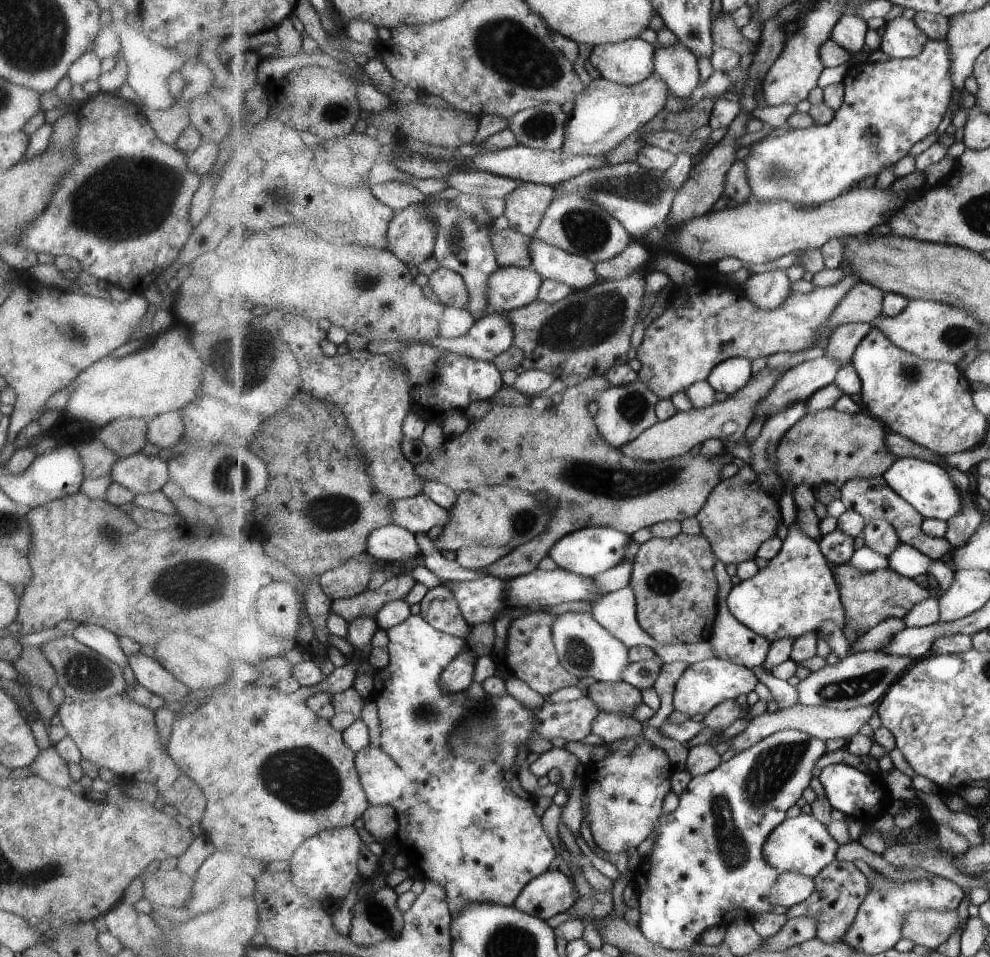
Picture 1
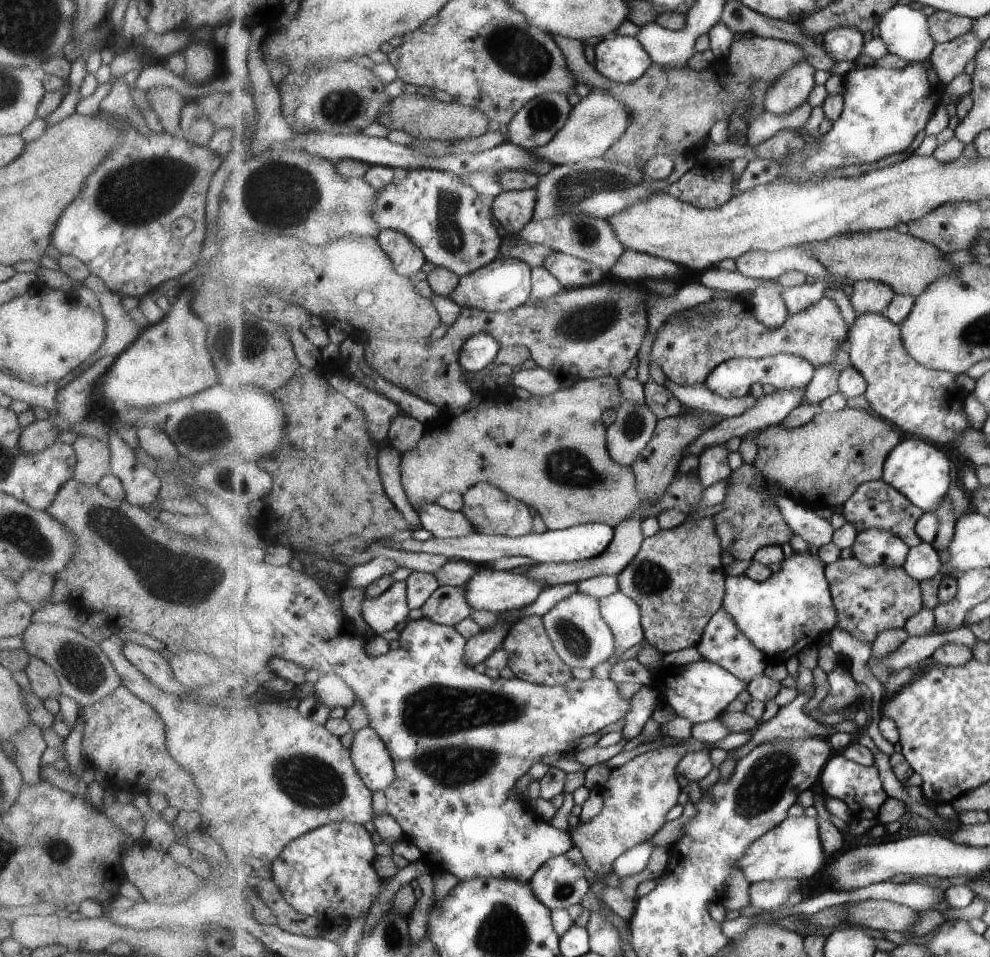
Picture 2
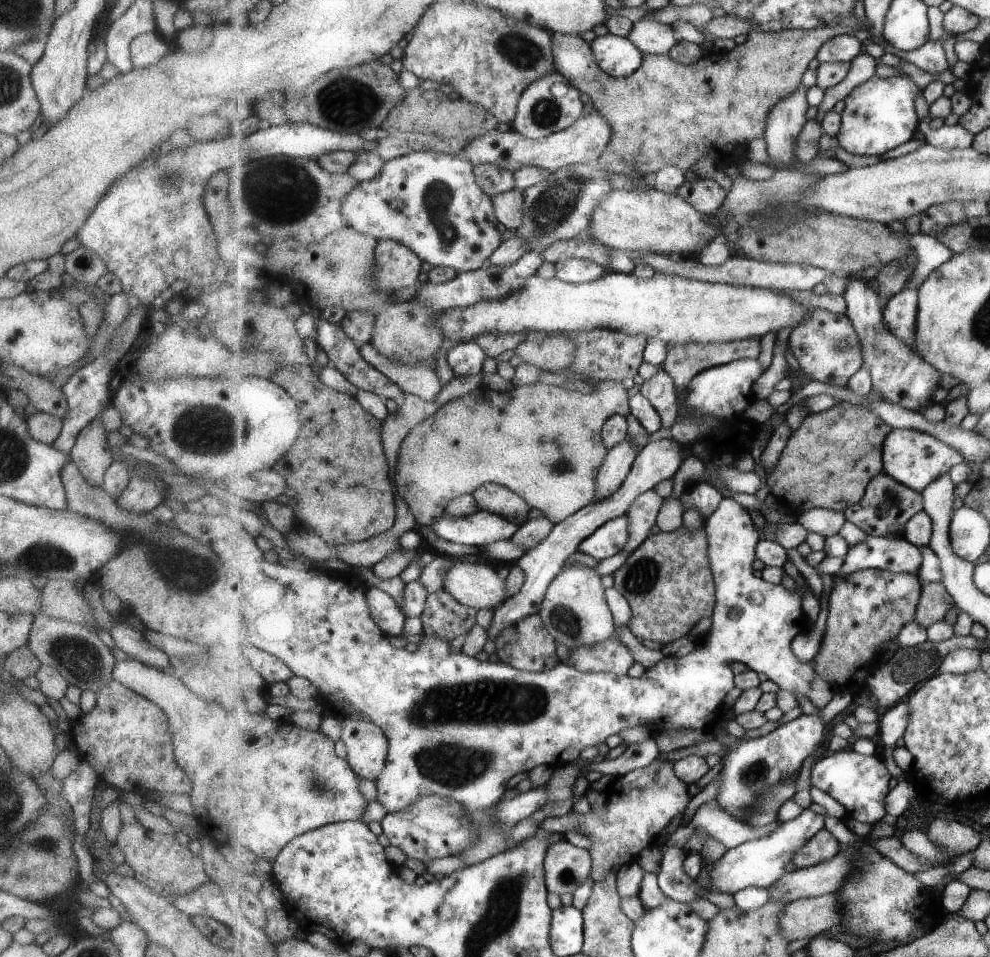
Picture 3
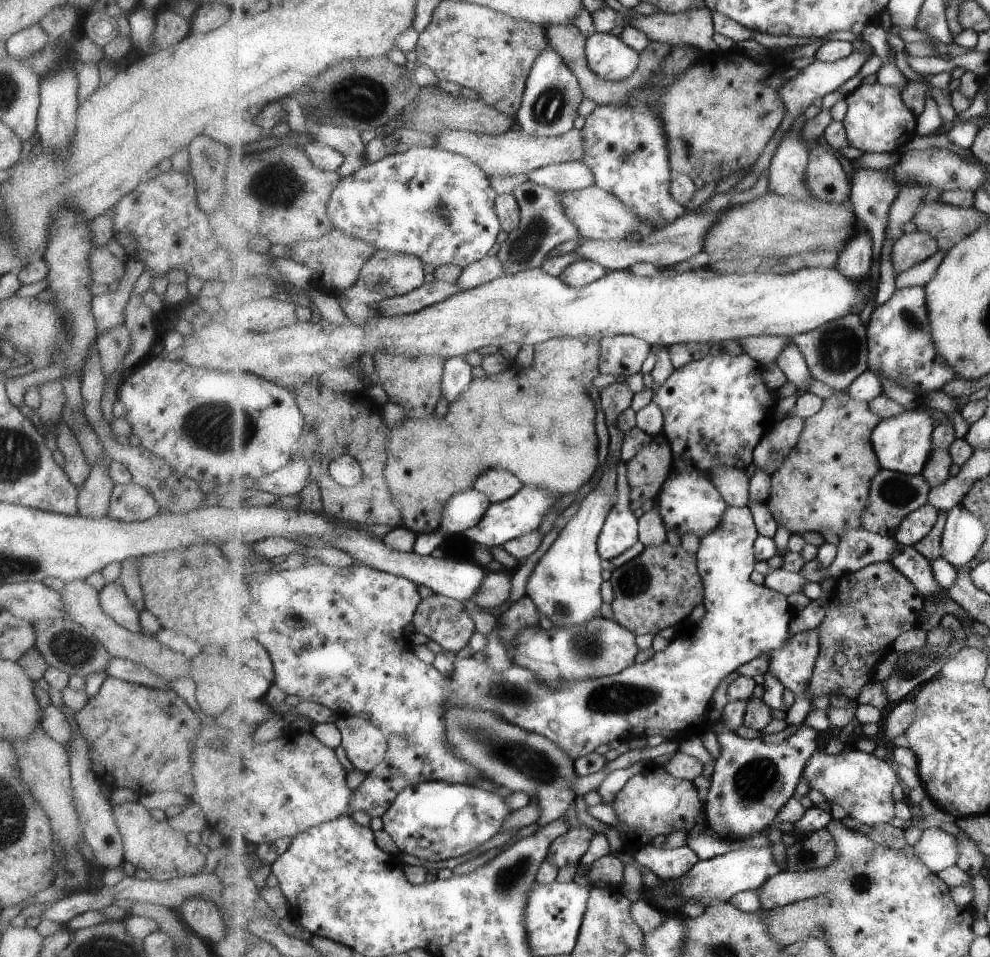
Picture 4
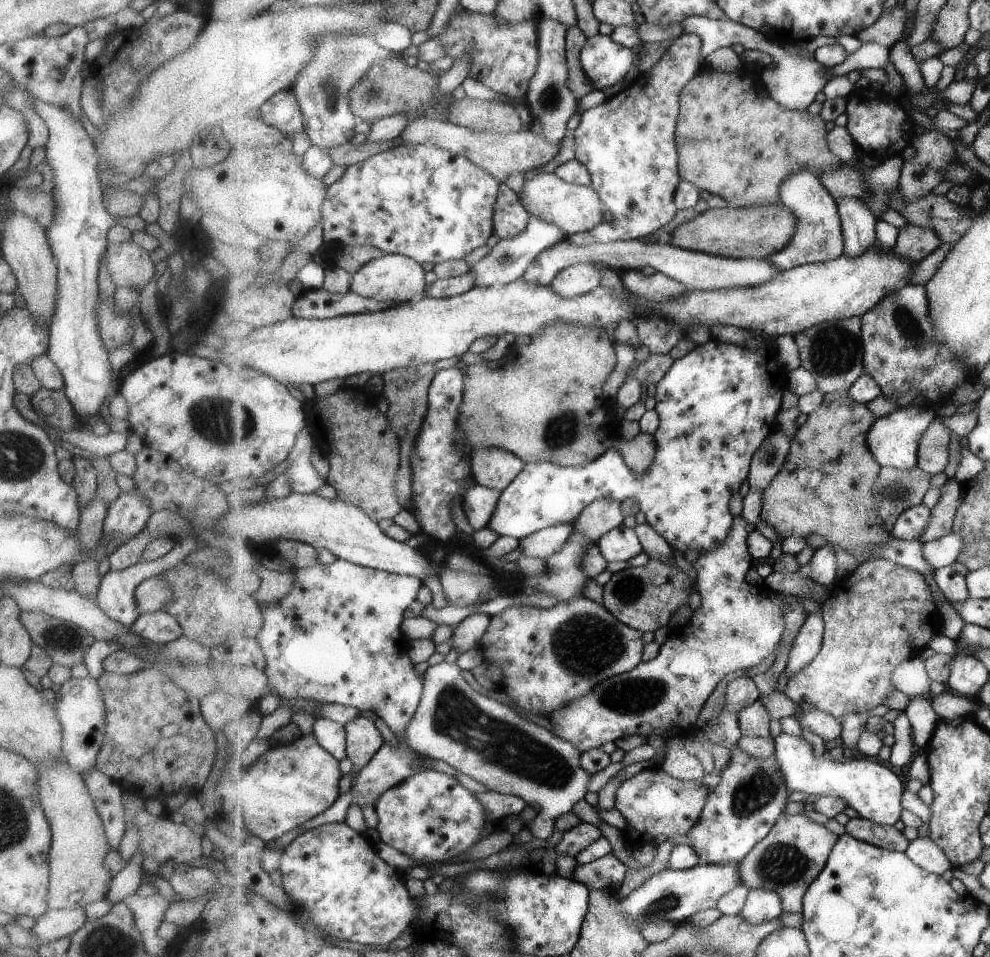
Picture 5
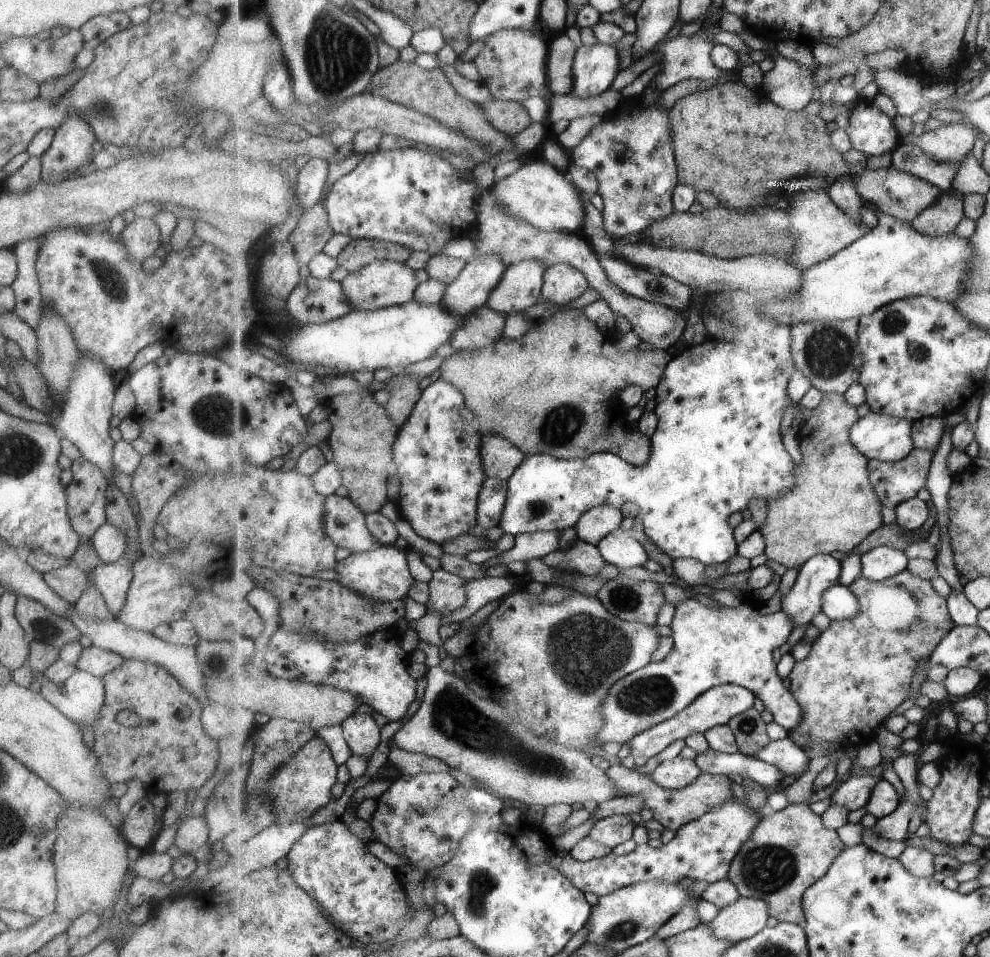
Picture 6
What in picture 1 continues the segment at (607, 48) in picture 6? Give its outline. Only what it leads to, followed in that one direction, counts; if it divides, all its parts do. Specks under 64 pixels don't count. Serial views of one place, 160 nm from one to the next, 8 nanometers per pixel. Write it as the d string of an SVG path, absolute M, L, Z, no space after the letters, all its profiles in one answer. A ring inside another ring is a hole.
M643 38L597 45L589 60L601 77L622 85L636 85L656 71L655 44Z

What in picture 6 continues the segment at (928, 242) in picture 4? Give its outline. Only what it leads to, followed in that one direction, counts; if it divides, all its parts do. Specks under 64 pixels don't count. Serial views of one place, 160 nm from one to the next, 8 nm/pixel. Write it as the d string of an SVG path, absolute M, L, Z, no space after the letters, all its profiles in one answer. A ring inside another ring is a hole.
M944 191L935 205L929 205L912 225L924 235L938 237L955 232L966 217L964 195L958 191Z

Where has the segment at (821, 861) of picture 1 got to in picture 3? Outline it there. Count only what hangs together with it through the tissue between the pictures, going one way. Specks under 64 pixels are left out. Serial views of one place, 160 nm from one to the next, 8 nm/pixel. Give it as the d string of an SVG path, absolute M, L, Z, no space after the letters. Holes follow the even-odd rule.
M805 809L803 814L794 820L780 822L779 826L763 838L745 842L729 849L719 860L705 866L711 884L711 891L734 896L737 892L751 886L771 888L787 872L785 865L793 863L793 858L807 846L815 836L826 829L825 815Z

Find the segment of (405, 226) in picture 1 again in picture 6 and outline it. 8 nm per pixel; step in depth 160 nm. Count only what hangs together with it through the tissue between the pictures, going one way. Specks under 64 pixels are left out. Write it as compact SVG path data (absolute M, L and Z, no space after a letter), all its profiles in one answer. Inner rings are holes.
M380 260L350 272L341 282L346 299L355 311L372 311L399 306L414 299L417 287L421 284L407 263Z

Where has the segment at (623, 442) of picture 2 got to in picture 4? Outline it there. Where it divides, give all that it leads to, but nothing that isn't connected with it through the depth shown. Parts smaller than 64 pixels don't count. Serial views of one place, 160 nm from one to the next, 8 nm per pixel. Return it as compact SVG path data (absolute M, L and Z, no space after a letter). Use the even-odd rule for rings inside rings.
M596 488L596 490L584 500L580 511L568 522L568 525L560 532L556 540L547 550L547 552L538 560L525 588L525 594L529 595L538 608L543 612L555 625L572 627L584 624L588 620L595 618L601 612L601 605L604 598L601 587L604 584L603 576L603 558L598 549L598 538L604 528L605 521L608 520L610 510L614 507L612 491L609 493L605 490Z

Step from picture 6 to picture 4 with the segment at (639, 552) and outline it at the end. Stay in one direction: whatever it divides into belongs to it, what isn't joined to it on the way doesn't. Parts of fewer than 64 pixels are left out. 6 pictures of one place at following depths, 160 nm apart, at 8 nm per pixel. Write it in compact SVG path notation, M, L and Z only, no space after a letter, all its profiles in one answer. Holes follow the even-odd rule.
M624 465L617 468L618 501L610 510L608 520L598 538L598 549L605 560L613 560L640 541L640 519L633 514L631 484Z

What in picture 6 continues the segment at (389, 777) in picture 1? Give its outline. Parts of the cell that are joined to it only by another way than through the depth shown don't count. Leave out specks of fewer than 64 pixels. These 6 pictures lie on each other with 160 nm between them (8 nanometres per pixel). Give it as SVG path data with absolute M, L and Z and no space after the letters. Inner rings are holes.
M355 712L341 725L353 754L367 759L375 754L381 744L381 728L372 715Z

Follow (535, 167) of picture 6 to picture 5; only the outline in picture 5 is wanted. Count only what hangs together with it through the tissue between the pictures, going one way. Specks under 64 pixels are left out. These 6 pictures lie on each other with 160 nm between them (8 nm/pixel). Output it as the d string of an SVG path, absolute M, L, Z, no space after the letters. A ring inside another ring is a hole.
M555 171L541 172L525 179L524 189L520 192L520 201L535 216L561 227L567 238L584 233L600 225L603 220L603 199L591 186L576 185L558 177Z

